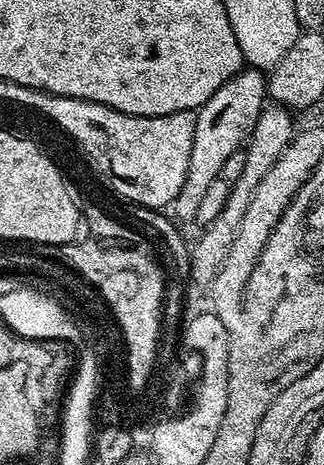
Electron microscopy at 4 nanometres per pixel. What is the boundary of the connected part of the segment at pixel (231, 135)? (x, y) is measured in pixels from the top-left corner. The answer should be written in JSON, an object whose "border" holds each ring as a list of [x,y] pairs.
{"border":[[[245,67],[234,78],[230,78],[196,112],[194,122],[194,142],[190,146],[190,166],[186,166],[186,182],[182,190],[174,194],[166,212],[173,221],[195,221],[198,205],[202,202],[206,190],[215,180],[222,177],[222,166],[230,159],[230,154],[241,151],[247,145],[248,135],[254,130],[254,122],[262,114],[269,99],[268,82],[261,69]]]}

